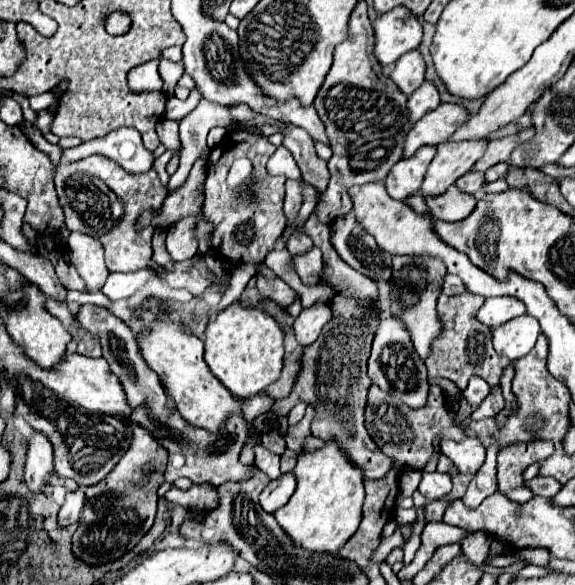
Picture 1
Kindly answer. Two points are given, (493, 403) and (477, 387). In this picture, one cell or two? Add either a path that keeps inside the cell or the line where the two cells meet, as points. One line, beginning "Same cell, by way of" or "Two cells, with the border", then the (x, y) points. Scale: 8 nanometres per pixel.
Two cells, with the border (473, 411), (476, 411), (478, 407), (481, 405), (481, 402), (483, 402), (483, 400), (485, 400), (485, 398), (489, 396), (492, 388)

